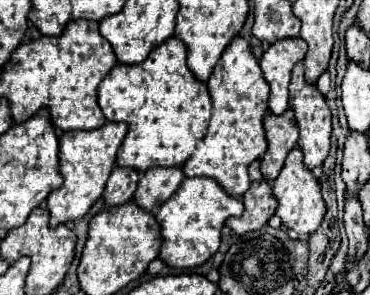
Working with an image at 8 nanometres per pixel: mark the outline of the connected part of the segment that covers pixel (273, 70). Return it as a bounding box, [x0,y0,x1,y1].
[260,39,306,115]

